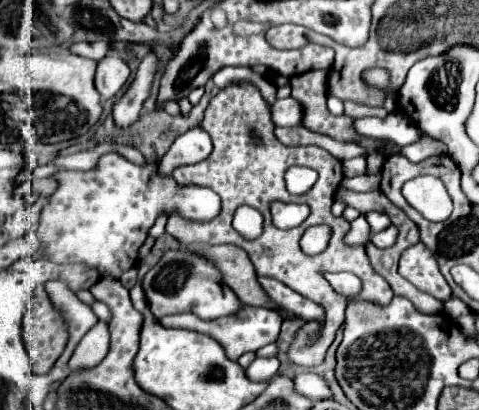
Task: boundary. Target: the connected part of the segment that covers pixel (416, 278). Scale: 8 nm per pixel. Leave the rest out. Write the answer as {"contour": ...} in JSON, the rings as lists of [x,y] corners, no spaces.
{"contour":[[[418,242],[402,252],[398,272],[408,282],[412,282],[418,290],[428,292],[438,300],[446,298],[446,294],[452,294],[448,282],[444,280],[444,276],[438,270],[438,262],[436,262],[434,254],[430,254],[430,250],[422,242]]]}

